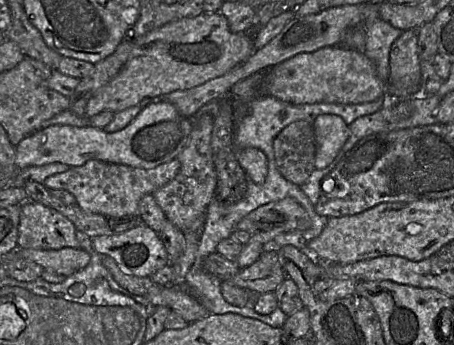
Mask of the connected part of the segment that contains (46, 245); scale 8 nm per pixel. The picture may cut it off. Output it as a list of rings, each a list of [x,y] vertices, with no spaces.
[[[30,200],[20,208],[18,247],[38,250],[80,248],[75,226],[61,213]]]

